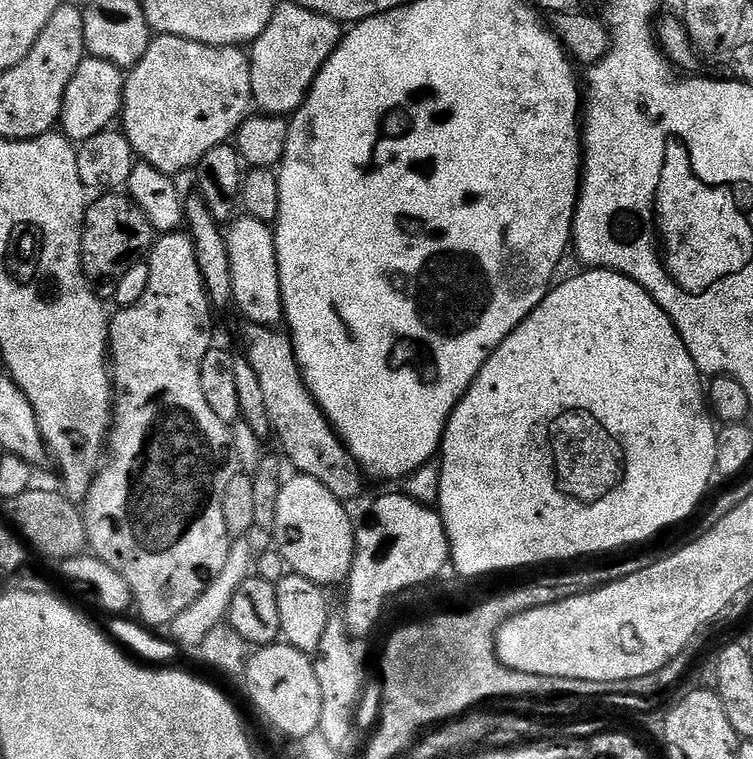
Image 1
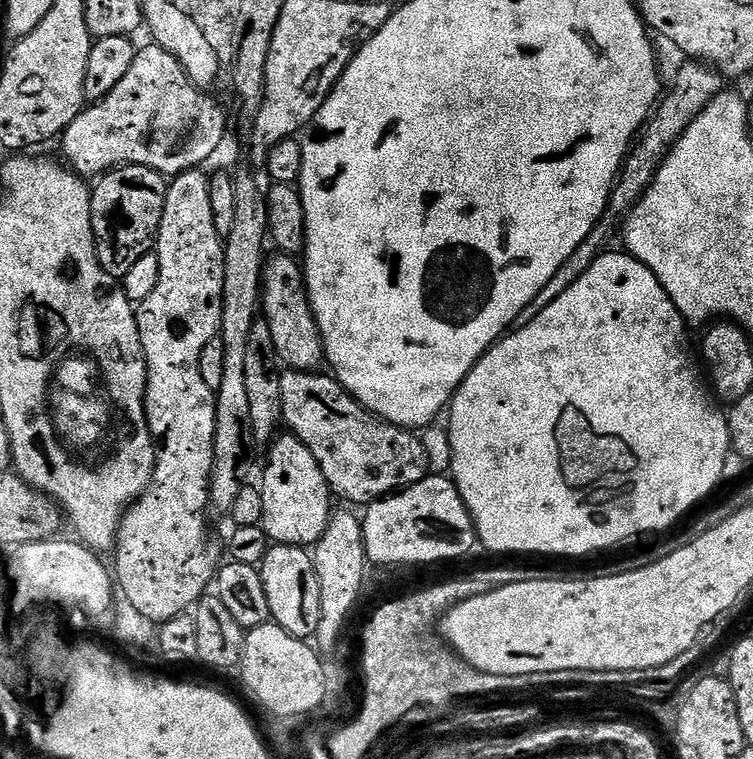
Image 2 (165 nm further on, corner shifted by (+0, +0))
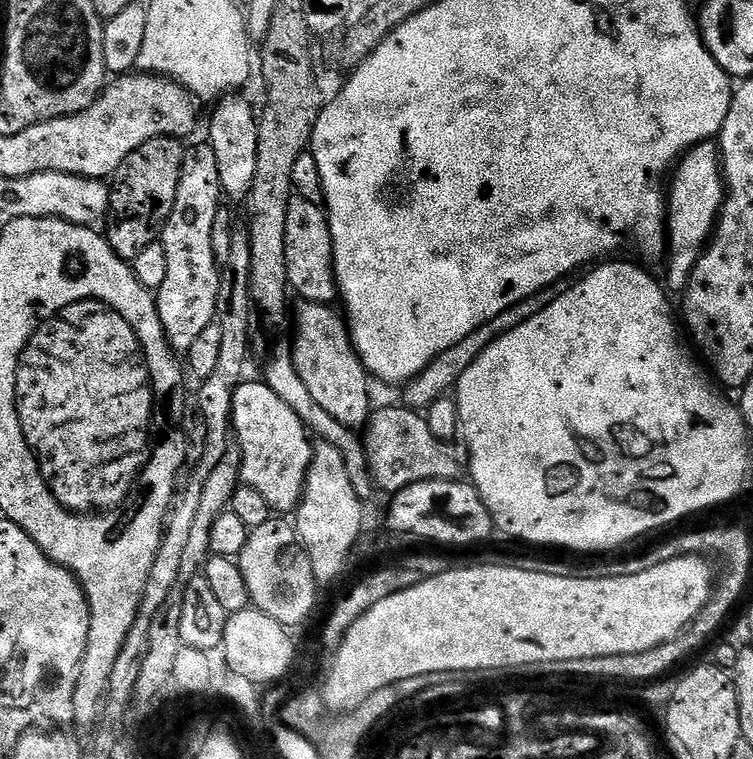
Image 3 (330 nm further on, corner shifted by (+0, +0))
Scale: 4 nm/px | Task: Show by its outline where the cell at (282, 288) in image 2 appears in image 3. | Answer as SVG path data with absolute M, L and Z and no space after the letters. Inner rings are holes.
M300 300L297 305L290 320L290 347L298 378L302 378L302 386L310 390L314 402L318 402L318 406L322 406L330 418L342 422L348 428L359 429L367 425L374 411L372 392L368 389L370 373L352 345L352 335L348 333L345 317L327 304Z

